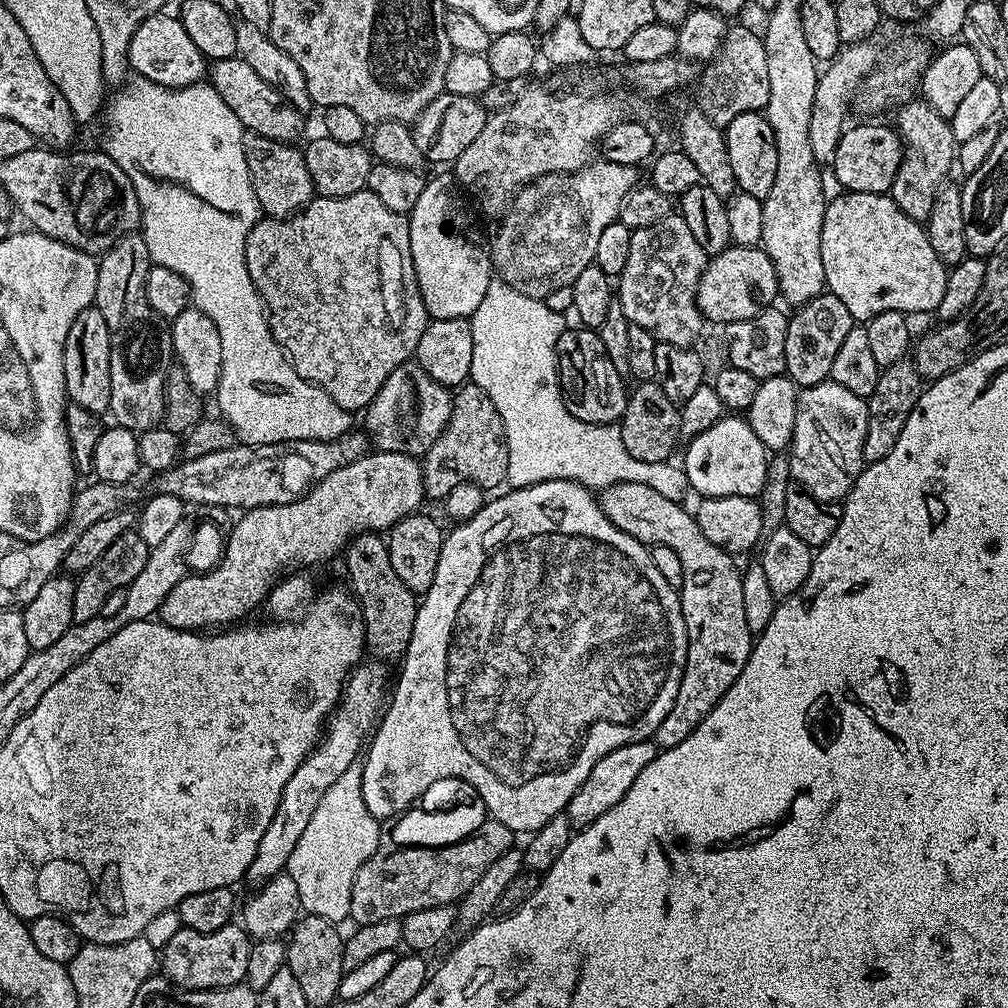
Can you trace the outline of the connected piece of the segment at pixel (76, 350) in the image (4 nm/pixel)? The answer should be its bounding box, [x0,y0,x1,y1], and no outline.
[64,307,110,414]

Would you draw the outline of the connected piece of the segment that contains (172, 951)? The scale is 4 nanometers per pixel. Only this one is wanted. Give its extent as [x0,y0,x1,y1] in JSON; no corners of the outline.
[158,922,253,988]

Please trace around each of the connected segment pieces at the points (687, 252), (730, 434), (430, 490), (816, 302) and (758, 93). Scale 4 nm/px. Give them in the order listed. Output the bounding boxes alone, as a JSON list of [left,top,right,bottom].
[[618,214,706,348],[682,414,770,497],[422,382,508,501],[784,291,854,389],[694,26,770,129]]

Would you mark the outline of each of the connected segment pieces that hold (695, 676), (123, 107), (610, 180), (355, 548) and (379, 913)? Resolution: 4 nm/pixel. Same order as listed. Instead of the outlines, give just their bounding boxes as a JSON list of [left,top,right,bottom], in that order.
[[598,482,754,749],[102,75,353,444],[490,158,638,299],[342,532,418,662],[348,818,514,925]]

